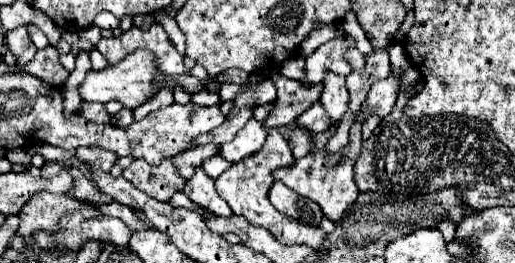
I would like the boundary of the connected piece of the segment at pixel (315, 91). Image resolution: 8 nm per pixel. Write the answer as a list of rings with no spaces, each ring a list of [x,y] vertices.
[[[269,71],[265,75],[273,83],[277,83],[277,99],[273,101],[273,111],[263,121],[265,129],[291,123],[307,107],[311,107],[315,101],[319,101],[321,83],[317,83],[317,85],[303,85],[301,81],[283,77],[279,71]]]

